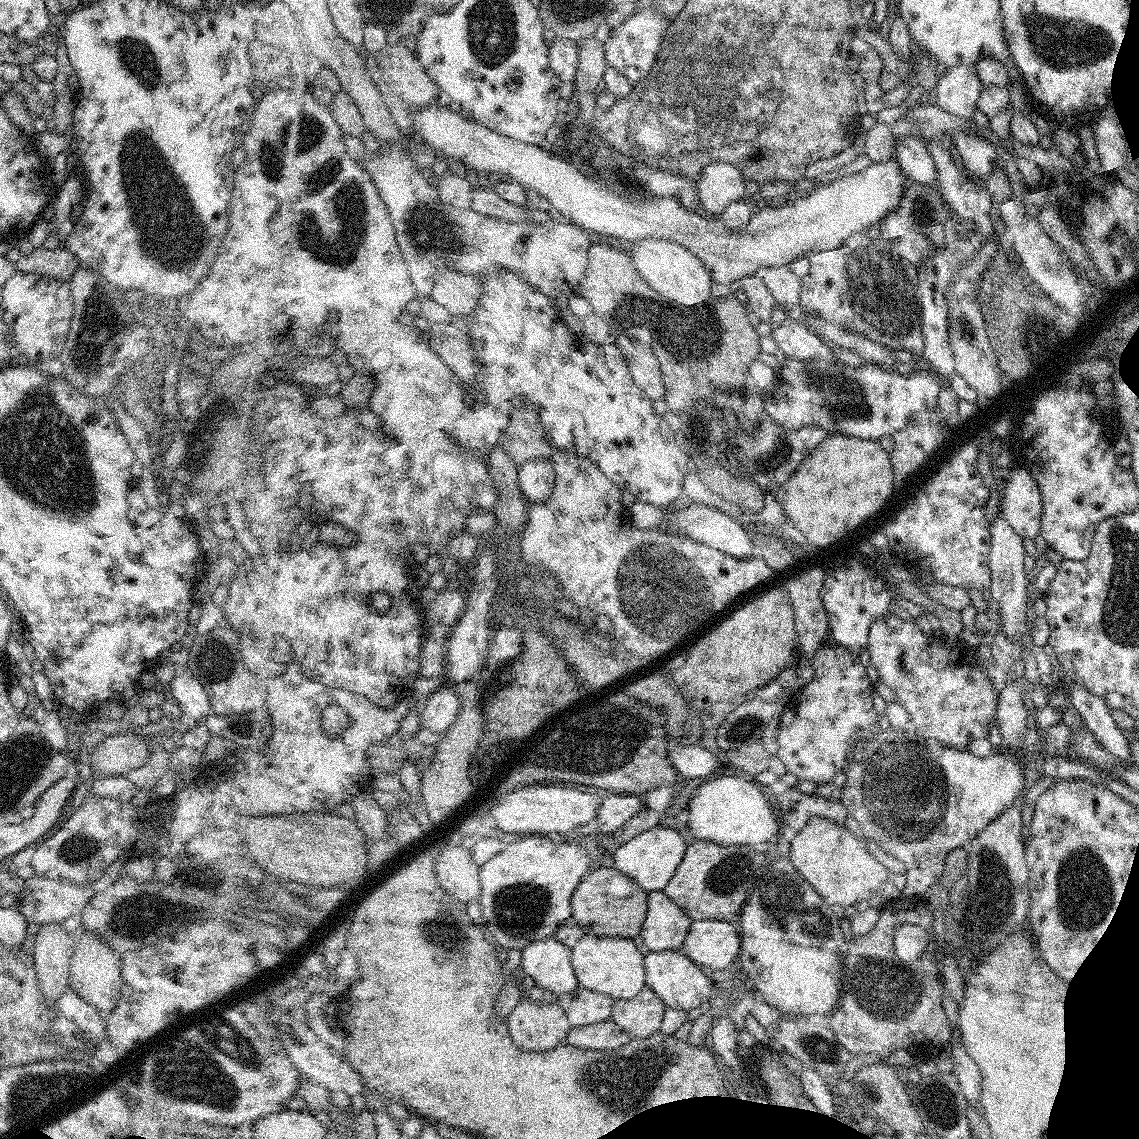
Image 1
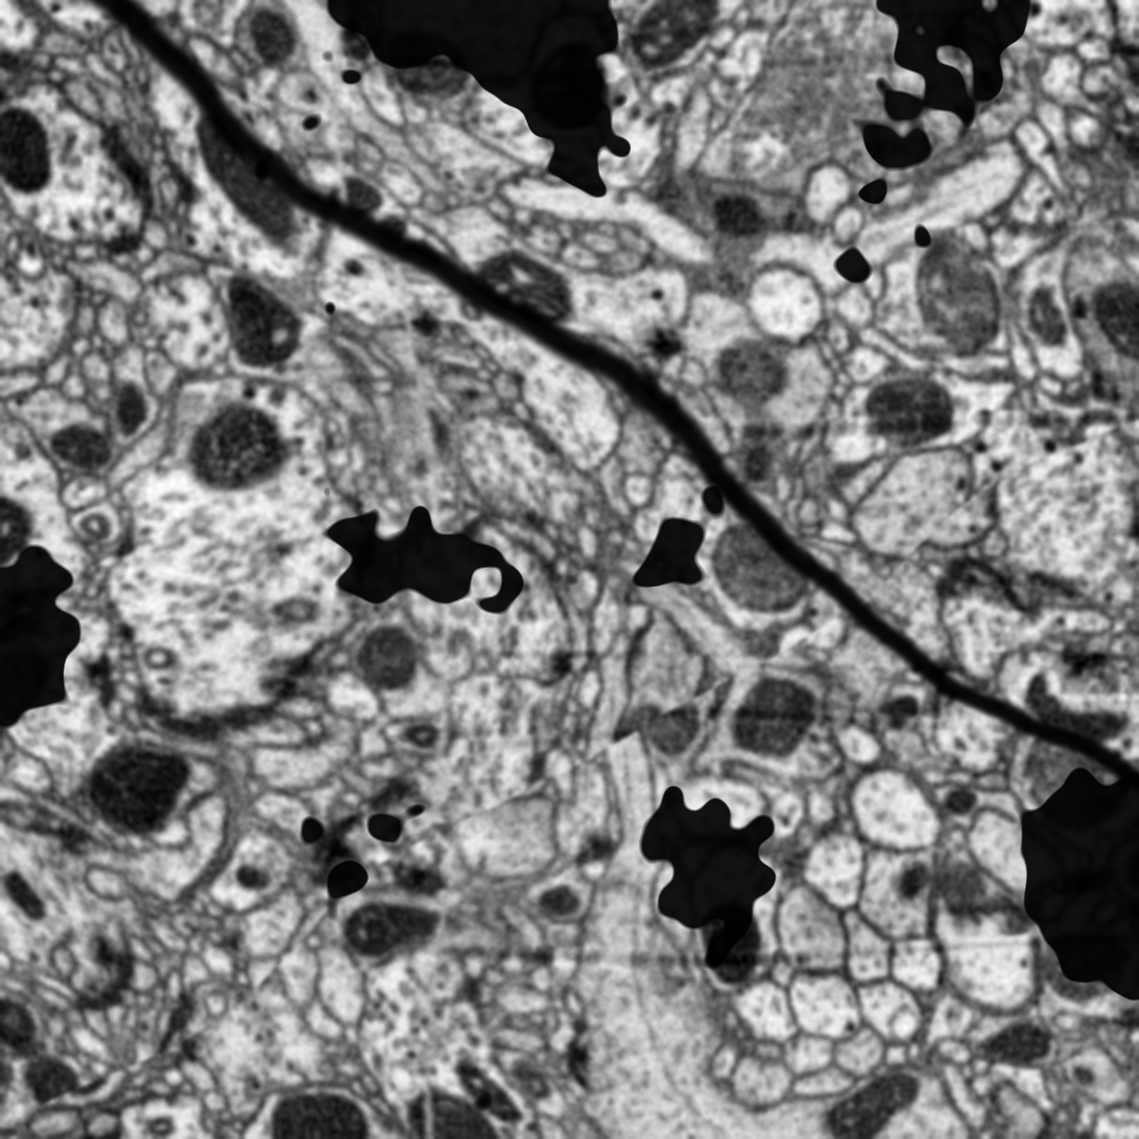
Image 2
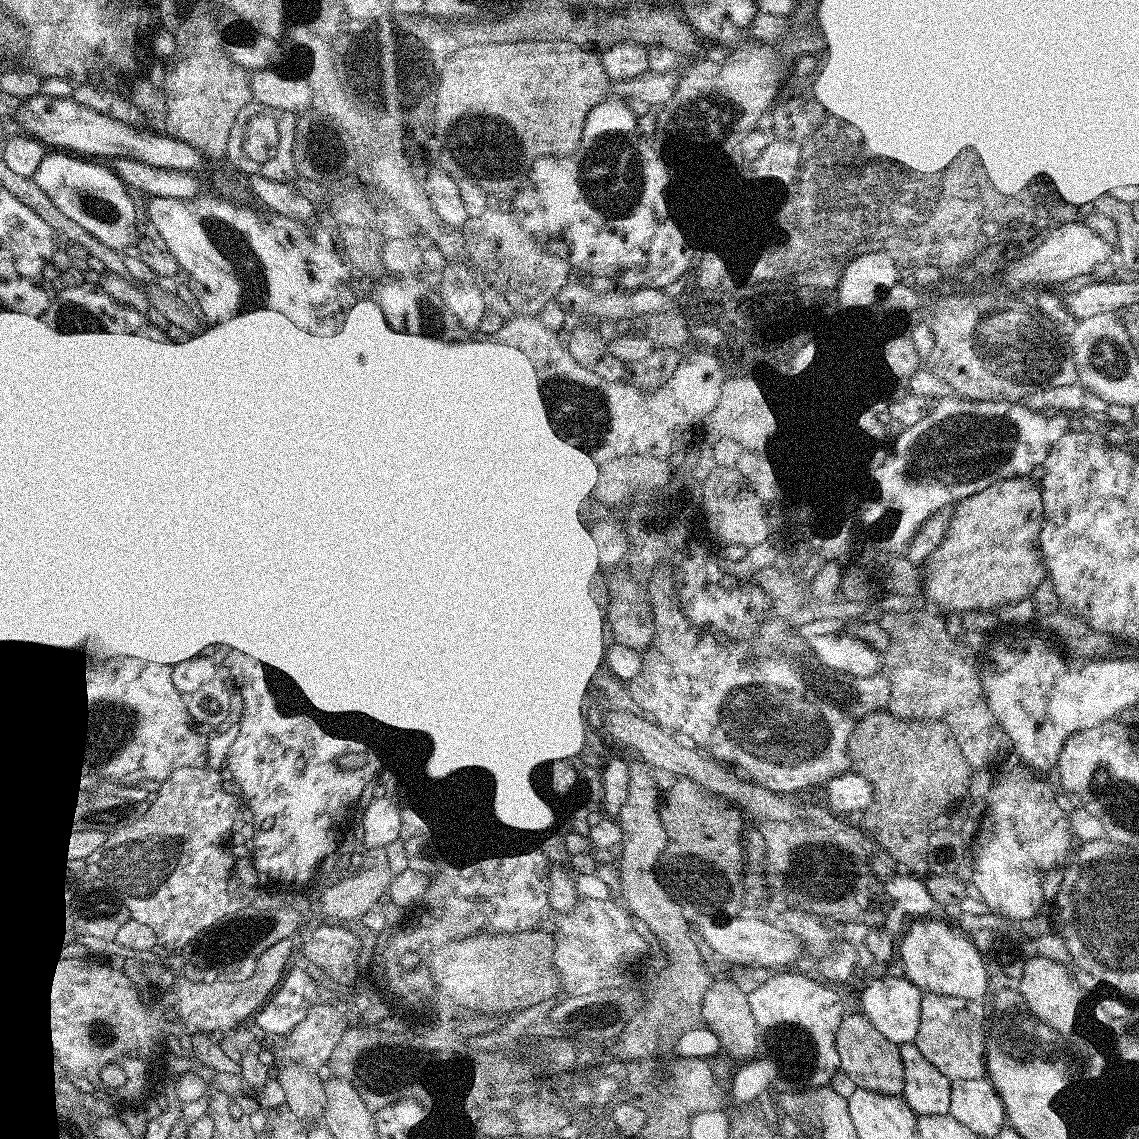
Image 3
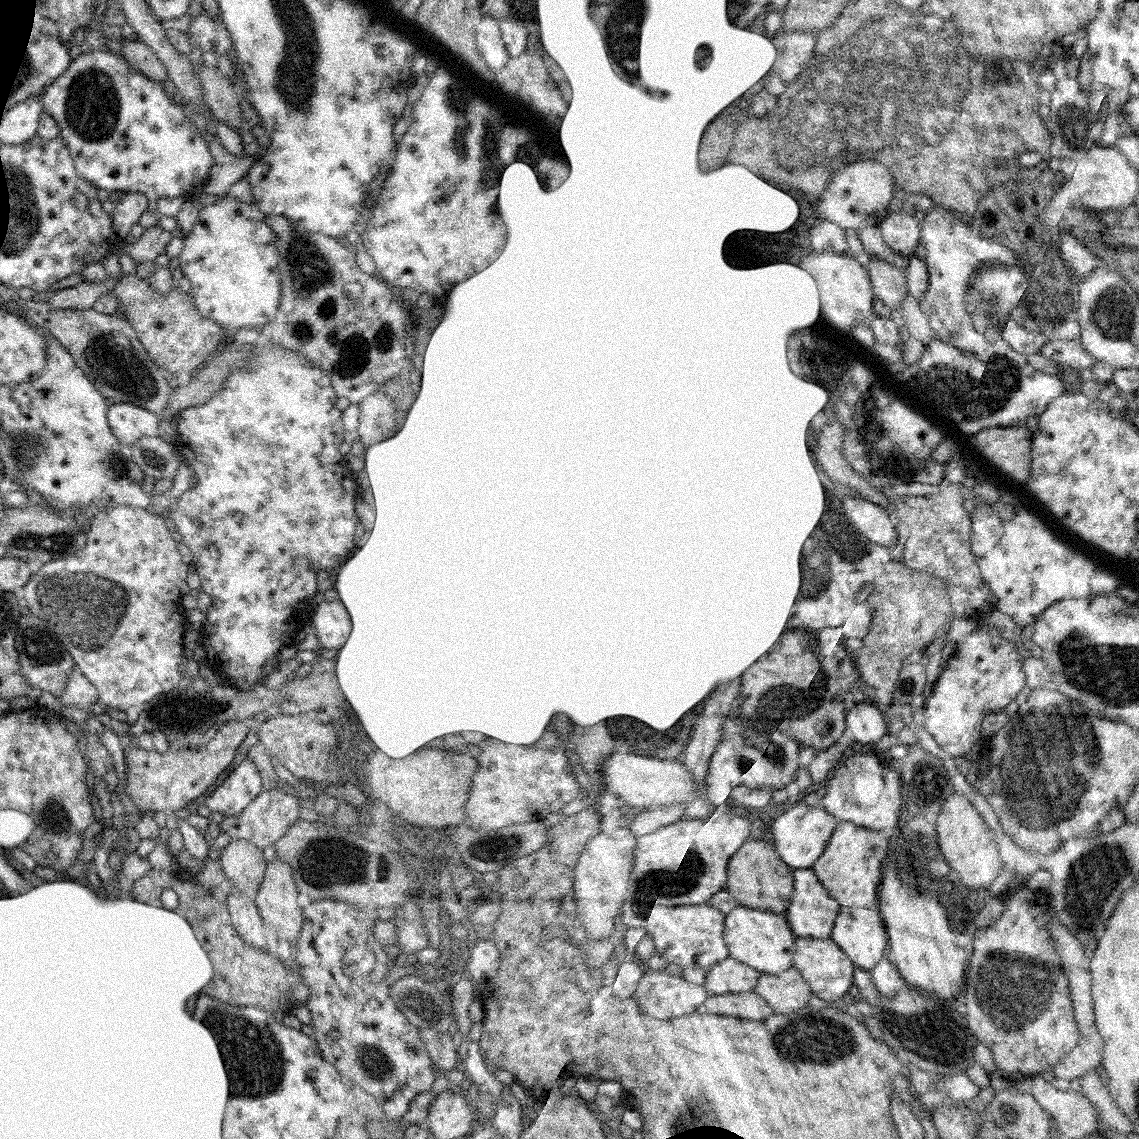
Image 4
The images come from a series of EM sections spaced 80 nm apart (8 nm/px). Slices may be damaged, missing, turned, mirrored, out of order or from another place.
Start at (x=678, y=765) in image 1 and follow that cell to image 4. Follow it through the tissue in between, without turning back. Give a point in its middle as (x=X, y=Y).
(x=865, y=723)

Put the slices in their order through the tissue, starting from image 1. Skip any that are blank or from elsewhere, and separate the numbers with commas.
1, 2, 3, 4

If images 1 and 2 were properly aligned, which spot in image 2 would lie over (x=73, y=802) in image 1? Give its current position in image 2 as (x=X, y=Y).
(x=231, y=824)

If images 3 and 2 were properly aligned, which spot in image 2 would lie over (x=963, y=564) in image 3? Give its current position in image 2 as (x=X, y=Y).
(x=896, y=516)

